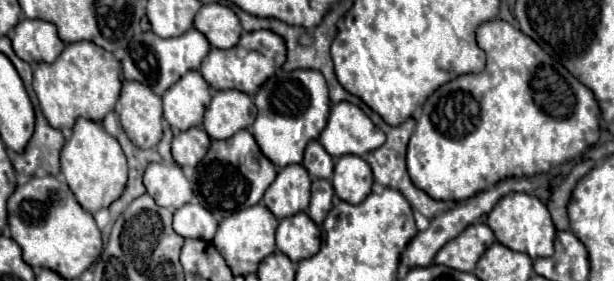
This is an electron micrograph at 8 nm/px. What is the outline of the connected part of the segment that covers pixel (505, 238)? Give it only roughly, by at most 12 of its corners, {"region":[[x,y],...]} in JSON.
{"region":[[509,192],[489,212],[497,242],[533,260],[555,226],[537,196]]}

